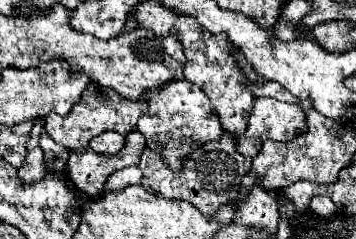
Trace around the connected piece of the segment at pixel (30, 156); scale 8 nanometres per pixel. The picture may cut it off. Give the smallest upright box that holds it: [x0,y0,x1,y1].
[19,121,49,183]

